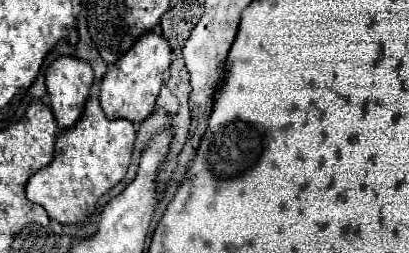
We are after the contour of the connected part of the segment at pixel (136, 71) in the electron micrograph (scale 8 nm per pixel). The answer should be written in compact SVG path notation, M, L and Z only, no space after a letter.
M148 32L146 36L142 36L142 40L138 40L138 44L134 44L134 48L126 52L122 60L118 60L118 64L112 64L106 76L102 78L100 106L104 114L110 120L116 118L124 118L130 122L146 120L154 110L154 102L164 82L162 76L170 68L170 62L172 62L172 48L166 44L166 38L162 34Z

